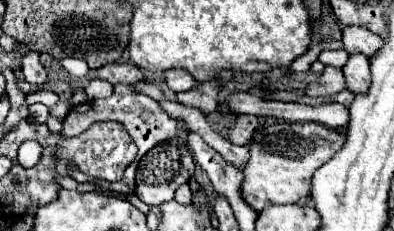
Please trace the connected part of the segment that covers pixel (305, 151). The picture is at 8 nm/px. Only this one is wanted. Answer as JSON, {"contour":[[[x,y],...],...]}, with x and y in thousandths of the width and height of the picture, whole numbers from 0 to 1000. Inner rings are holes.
{"contour":[[[706,528],[685,554],[670,554],[660,597],[665,606],[655,606],[650,580],[629,623],[640,675],[619,719],[619,797],[614,797],[619,866],[650,909],[670,909],[690,883],[751,883],[761,857],[782,857],[792,814],[787,805],[792,753],[873,632],[868,571],[822,554],[817,537],[802,528],[777,537]],[[695,597],[706,597],[701,606],[706,623],[695,623]]]}

